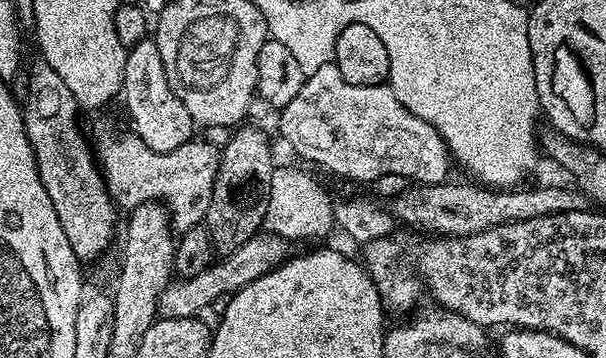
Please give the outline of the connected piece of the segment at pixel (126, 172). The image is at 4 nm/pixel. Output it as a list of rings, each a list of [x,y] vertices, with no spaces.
[[[98,119],[92,131],[92,150],[102,168],[106,187],[119,208],[133,209],[145,203],[160,203],[170,216],[170,225],[181,233],[199,226],[206,218],[210,190],[218,172],[219,148],[207,141],[191,141],[168,153],[148,149],[133,133],[121,135],[110,119]]]

